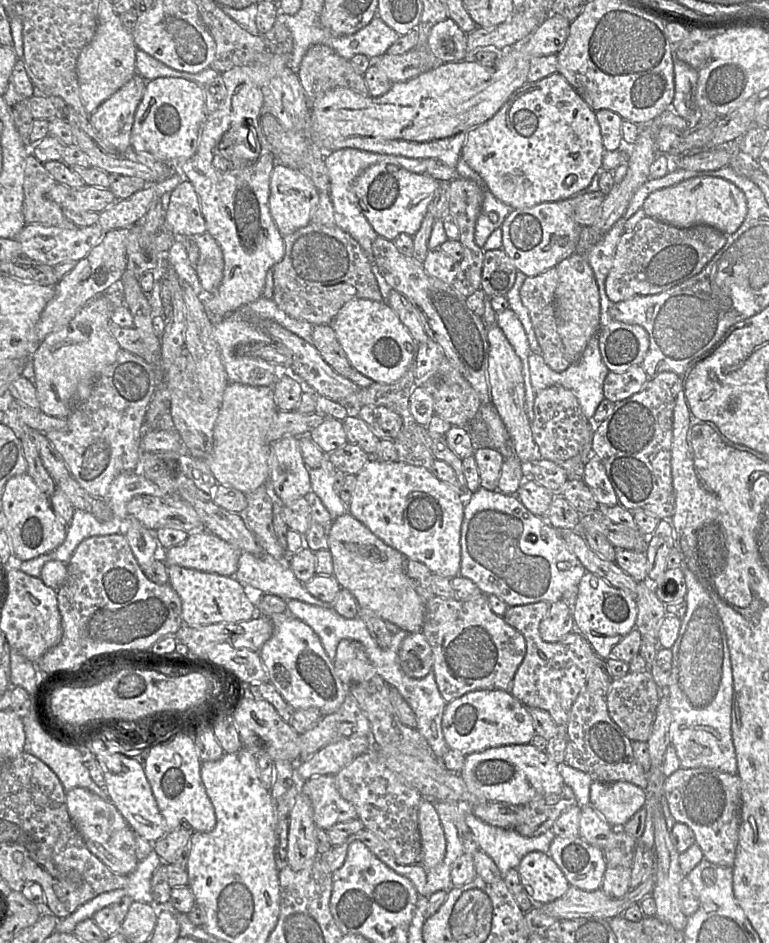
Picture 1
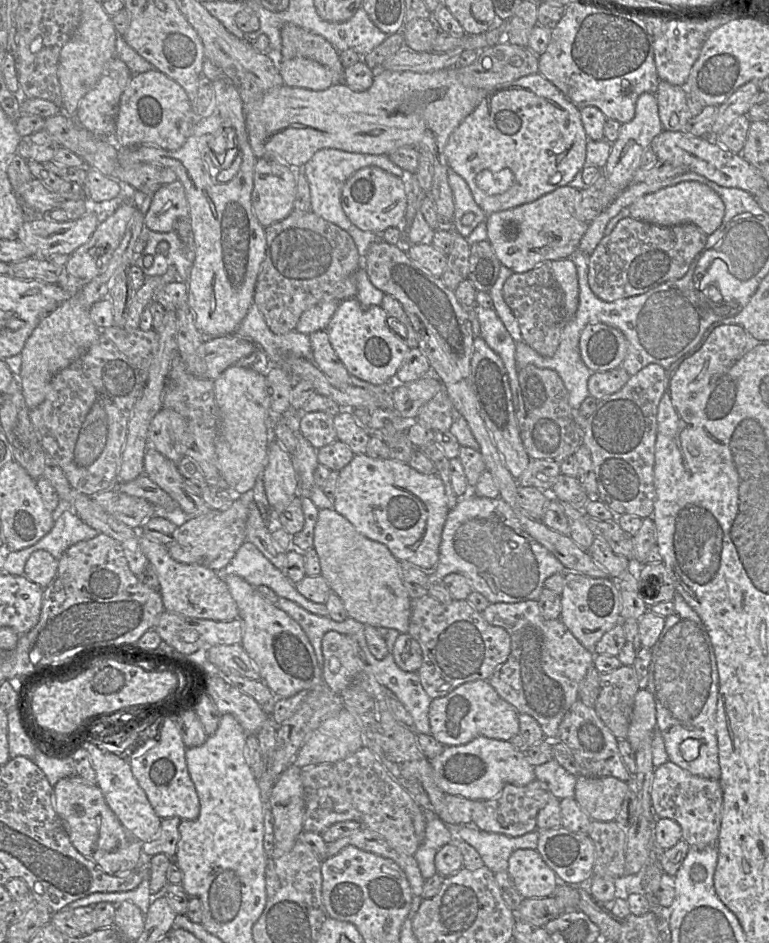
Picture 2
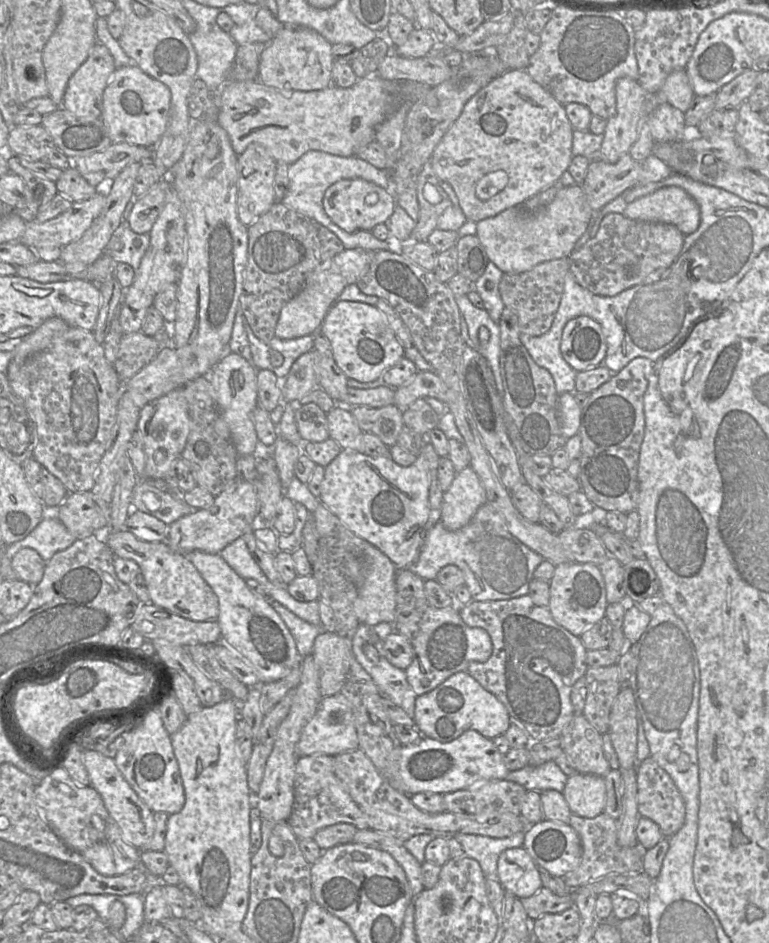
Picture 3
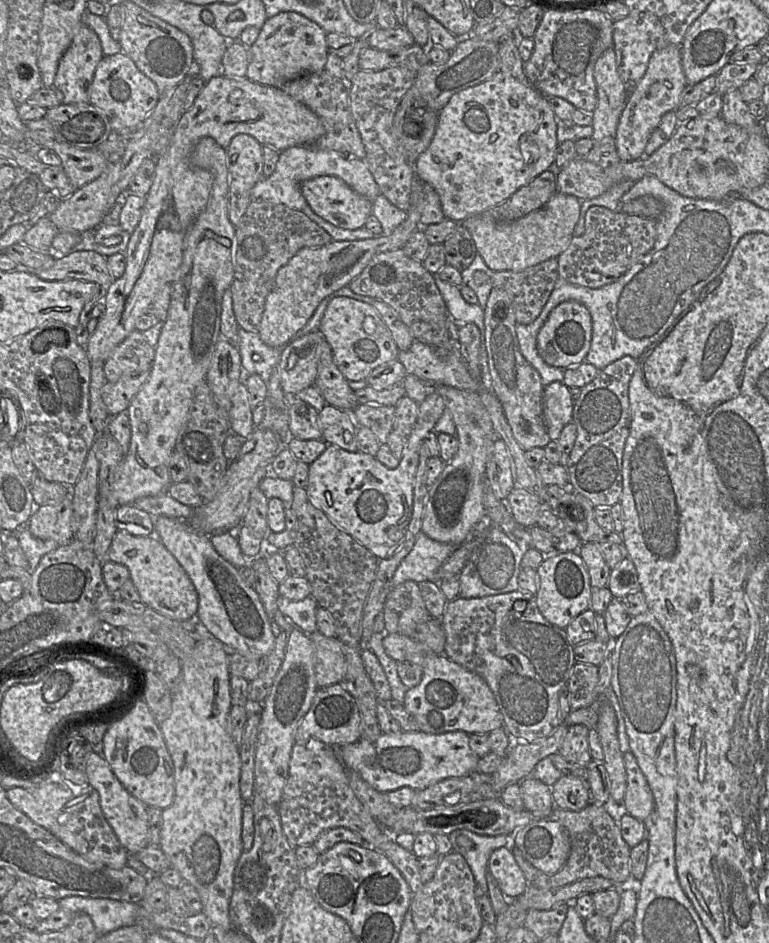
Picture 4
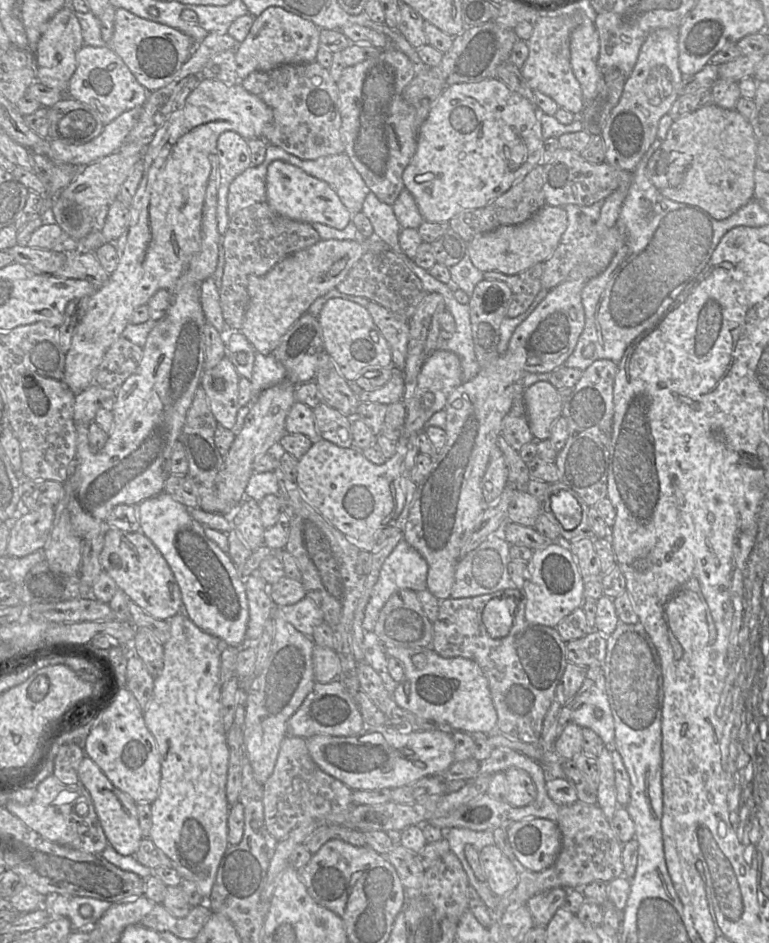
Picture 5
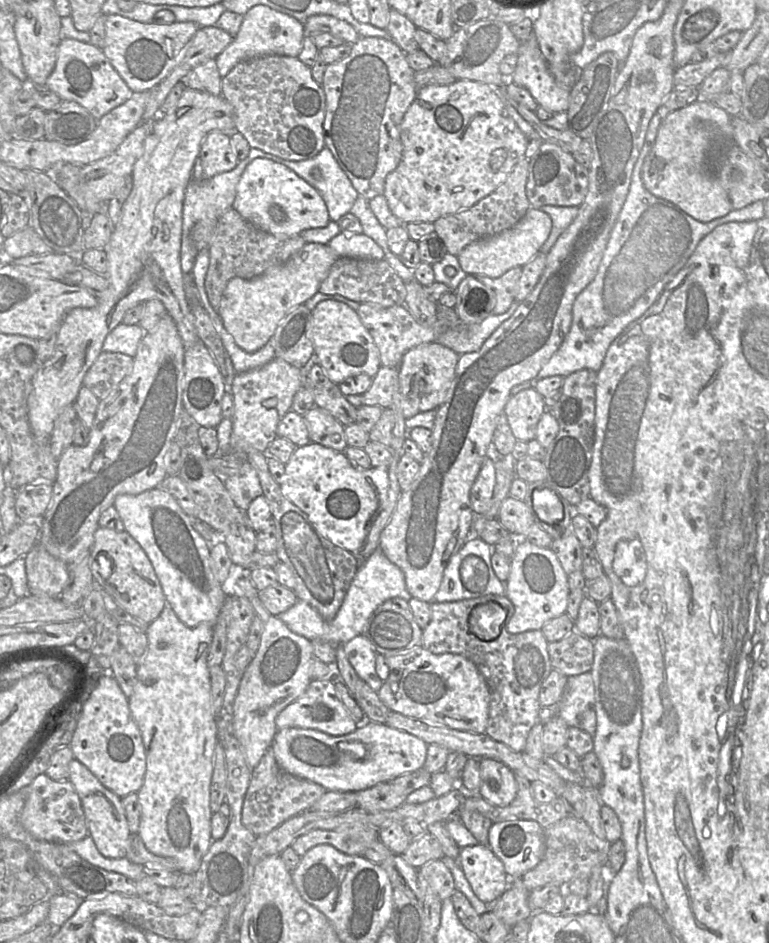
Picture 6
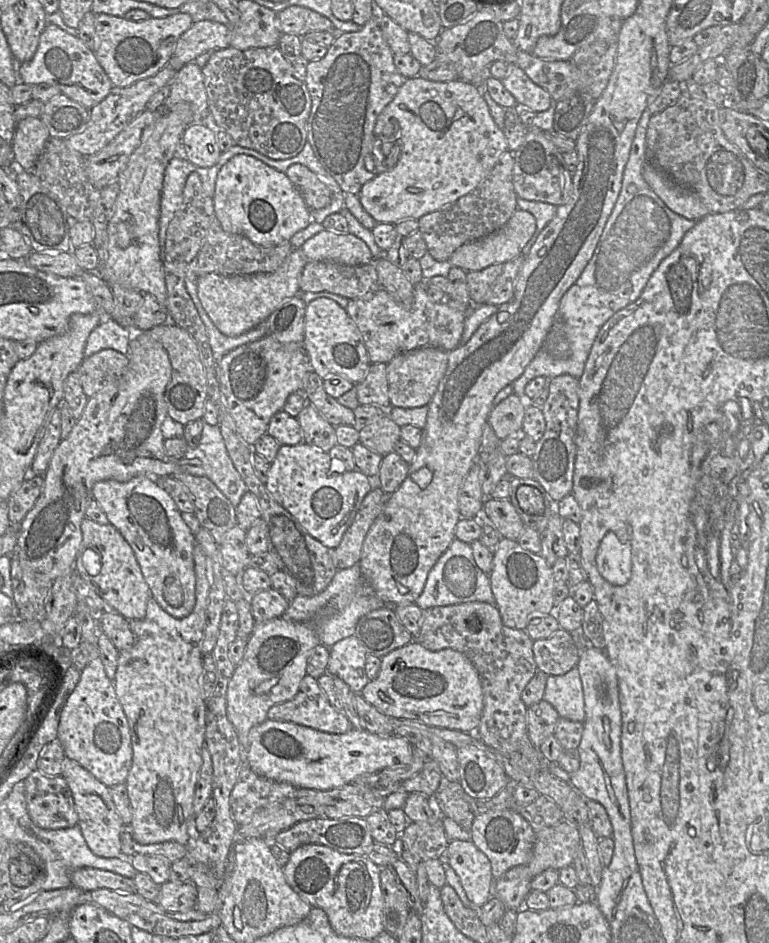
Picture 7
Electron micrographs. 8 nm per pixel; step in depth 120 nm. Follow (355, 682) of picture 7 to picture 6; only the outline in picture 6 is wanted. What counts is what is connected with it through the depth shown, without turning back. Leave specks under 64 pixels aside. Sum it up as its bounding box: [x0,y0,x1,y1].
[343,635,384,692]

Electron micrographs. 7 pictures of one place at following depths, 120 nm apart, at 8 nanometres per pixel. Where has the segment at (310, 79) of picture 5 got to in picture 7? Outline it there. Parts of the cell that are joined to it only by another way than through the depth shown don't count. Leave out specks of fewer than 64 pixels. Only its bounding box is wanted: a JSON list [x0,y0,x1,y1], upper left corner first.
[202,47,311,160]

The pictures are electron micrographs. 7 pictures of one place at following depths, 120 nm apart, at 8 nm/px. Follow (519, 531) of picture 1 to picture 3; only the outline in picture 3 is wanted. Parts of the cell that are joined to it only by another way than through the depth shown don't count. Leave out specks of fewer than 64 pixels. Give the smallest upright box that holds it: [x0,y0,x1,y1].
[408,503,544,601]

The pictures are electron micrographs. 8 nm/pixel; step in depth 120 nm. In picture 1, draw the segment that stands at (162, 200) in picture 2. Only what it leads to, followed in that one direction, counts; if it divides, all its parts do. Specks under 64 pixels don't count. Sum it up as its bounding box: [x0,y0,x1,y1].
[165,180,206,236]

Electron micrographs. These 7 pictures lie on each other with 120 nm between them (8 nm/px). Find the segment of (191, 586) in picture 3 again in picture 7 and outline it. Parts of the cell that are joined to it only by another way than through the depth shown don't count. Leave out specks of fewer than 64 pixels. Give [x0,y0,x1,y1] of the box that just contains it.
[74,518,152,619]

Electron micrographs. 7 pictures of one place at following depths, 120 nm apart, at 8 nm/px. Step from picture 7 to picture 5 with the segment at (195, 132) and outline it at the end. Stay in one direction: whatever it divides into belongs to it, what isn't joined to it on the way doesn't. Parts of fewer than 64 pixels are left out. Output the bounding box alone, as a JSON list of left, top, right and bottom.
[217,131,252,235]

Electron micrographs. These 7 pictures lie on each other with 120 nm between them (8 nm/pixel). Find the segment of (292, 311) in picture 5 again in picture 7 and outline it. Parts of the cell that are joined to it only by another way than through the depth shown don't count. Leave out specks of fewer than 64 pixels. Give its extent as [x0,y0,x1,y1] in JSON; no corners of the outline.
[197,248,310,336]

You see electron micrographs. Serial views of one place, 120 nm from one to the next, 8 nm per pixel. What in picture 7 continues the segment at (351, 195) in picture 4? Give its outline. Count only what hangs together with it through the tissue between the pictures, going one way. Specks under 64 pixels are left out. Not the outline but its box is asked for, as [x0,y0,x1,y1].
[213,154,313,246]

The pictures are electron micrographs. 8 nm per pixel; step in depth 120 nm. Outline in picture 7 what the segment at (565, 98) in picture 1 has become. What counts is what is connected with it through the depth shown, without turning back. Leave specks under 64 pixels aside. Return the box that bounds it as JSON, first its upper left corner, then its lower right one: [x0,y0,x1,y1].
[358,76,509,225]

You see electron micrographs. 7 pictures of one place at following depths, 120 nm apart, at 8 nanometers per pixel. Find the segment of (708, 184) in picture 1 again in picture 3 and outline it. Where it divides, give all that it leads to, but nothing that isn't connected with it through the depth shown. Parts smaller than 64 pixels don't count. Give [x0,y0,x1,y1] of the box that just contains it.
[623,186,700,236]

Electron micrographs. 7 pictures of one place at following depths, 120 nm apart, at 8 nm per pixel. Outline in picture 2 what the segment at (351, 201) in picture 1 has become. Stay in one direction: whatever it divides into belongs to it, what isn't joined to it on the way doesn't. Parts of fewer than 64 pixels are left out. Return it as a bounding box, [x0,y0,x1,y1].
[301,148,404,258]

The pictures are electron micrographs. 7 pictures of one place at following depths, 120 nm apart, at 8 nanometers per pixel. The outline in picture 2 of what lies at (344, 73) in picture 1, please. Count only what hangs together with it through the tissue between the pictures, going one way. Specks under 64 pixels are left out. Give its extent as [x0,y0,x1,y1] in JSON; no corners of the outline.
[281,23,344,82]

